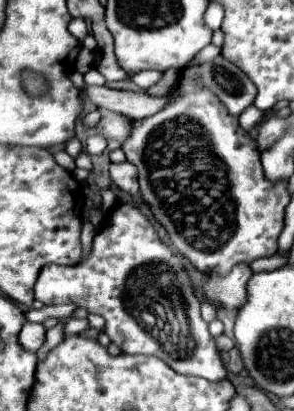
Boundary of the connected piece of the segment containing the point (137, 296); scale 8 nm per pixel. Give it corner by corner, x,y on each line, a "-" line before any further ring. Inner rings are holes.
121,201
105,215
103,225
95,235
91,251
83,263
73,267
45,265
37,277
35,297
45,305
73,303
77,307
85,307
89,313
101,315
105,319
105,333
109,335
111,343
115,343
127,355
159,357
181,375
203,377
207,381
227,379
215,339
211,337
207,323
199,313
199,299
195,297
195,289
183,259
157,235
153,223
131,201

